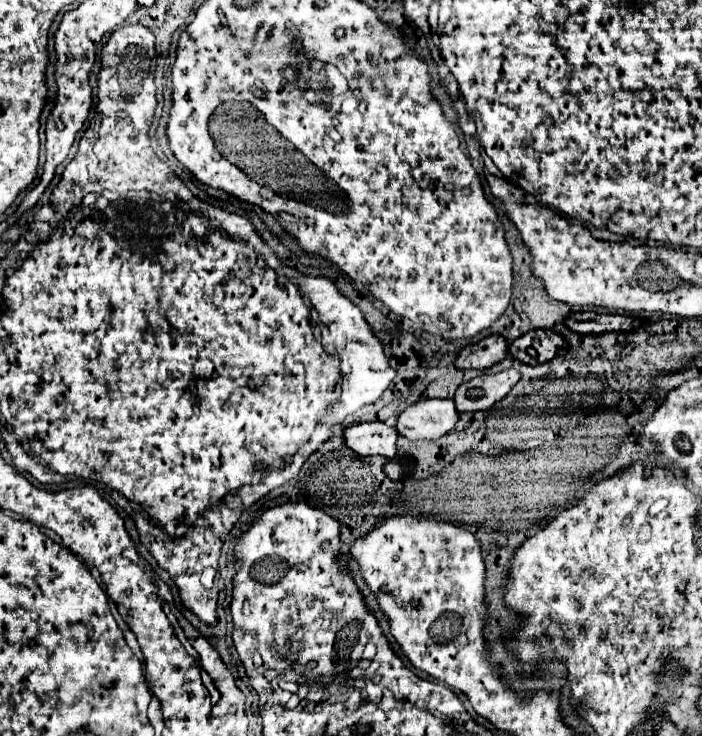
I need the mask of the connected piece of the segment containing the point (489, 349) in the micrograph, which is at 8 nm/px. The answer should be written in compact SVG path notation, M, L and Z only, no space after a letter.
M491 335L475 345L467 345L457 361L455 367L459 369L487 369L495 363L503 361L509 355L509 341L501 335Z

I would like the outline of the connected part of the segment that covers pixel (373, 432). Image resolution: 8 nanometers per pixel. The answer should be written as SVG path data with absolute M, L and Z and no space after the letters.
M369 421L351 425L345 429L347 445L363 457L383 455L387 459L397 457L397 429L383 421Z

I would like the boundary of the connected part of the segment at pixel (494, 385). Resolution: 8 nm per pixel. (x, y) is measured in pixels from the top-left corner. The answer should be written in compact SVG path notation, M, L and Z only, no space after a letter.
M507 369L501 373L483 373L475 379L463 383L455 393L457 411L485 411L501 401L511 387L521 379L517 369Z

